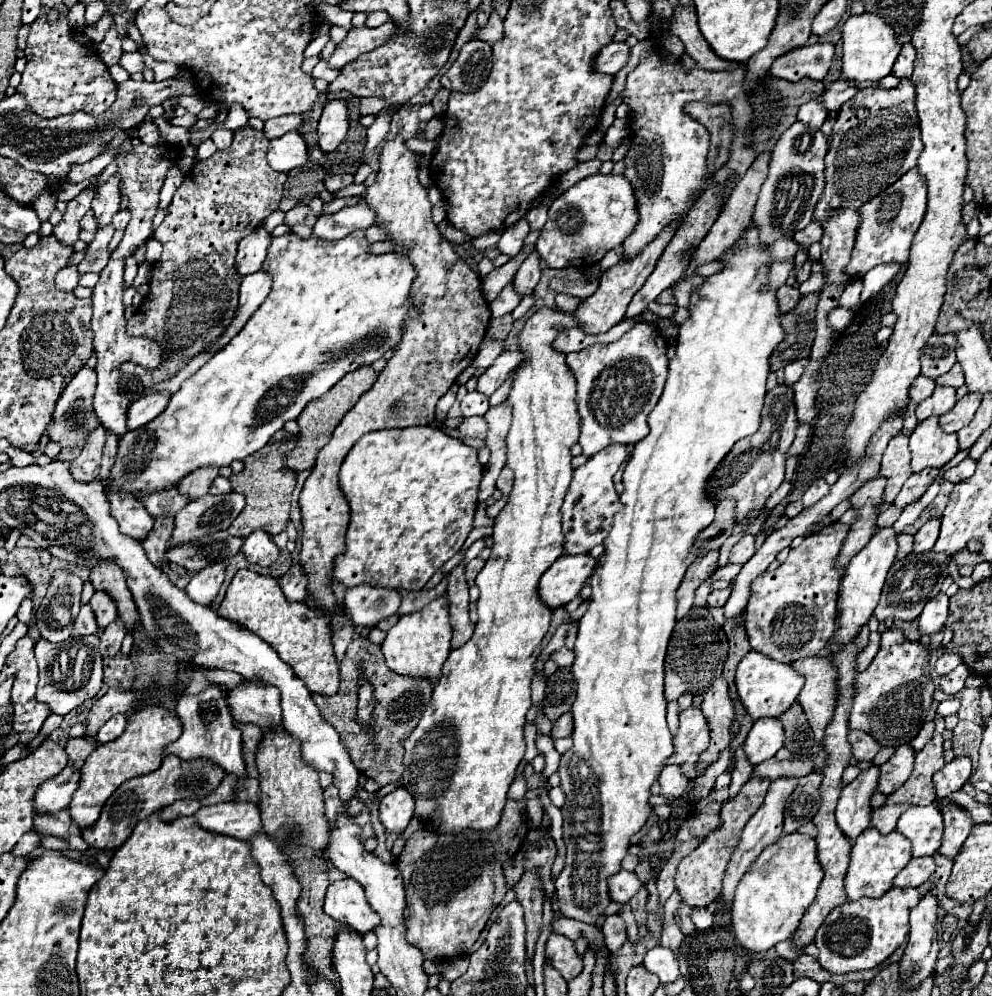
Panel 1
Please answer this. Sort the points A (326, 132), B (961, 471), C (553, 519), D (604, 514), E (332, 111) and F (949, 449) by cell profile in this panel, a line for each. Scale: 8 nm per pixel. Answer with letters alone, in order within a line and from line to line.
A E
B
C
D
F

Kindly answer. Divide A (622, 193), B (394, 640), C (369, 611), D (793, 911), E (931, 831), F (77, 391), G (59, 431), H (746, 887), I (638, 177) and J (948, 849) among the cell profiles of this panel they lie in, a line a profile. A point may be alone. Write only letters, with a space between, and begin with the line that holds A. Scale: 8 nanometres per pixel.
A
B
C
D H
E
F G
I
J

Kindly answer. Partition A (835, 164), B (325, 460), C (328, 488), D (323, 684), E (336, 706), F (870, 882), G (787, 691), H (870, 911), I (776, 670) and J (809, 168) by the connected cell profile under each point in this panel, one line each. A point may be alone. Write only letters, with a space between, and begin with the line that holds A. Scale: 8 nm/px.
A
B C
D
E
F
G I
H
J

